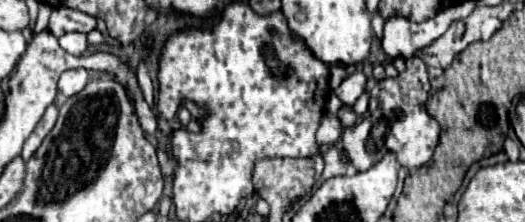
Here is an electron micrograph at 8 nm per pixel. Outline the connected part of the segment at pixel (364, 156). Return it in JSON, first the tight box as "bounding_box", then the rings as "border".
{"bounding_box":[342,56,440,170],"border":[[[418,56],[408,58],[406,70],[396,78],[384,78],[376,82],[376,88],[370,92],[366,114],[362,114],[358,122],[346,128],[342,134],[342,146],[356,170],[372,168],[388,150],[396,154],[398,164],[404,168],[420,168],[432,158],[440,136],[440,124],[424,108],[428,90],[428,70]]]}

